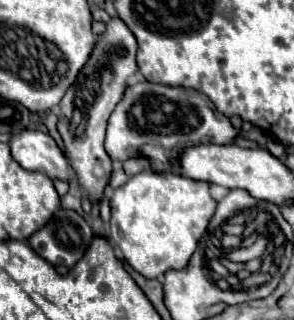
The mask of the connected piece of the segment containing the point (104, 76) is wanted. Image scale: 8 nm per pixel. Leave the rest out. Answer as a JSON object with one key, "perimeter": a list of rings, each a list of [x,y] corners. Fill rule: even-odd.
{"perimeter":[[[114,17],[108,21],[106,25],[106,33],[100,35],[96,39],[96,47],[94,53],[90,57],[90,61],[86,63],[86,67],[80,71],[78,79],[74,81],[74,85],[66,91],[66,97],[60,101],[60,111],[64,115],[66,121],[58,119],[58,131],[64,139],[64,151],[70,159],[70,165],[76,173],[76,179],[80,183],[80,187],[84,187],[90,195],[92,201],[98,201],[104,193],[104,187],[110,181],[110,173],[112,173],[112,161],[108,157],[108,153],[104,151],[104,133],[106,133],[106,121],[110,117],[110,113],[114,111],[116,103],[122,99],[122,93],[126,89],[126,79],[134,73],[138,73],[138,65],[136,65],[136,37],[132,35],[132,31],[126,27],[126,23],[120,17]]]}

